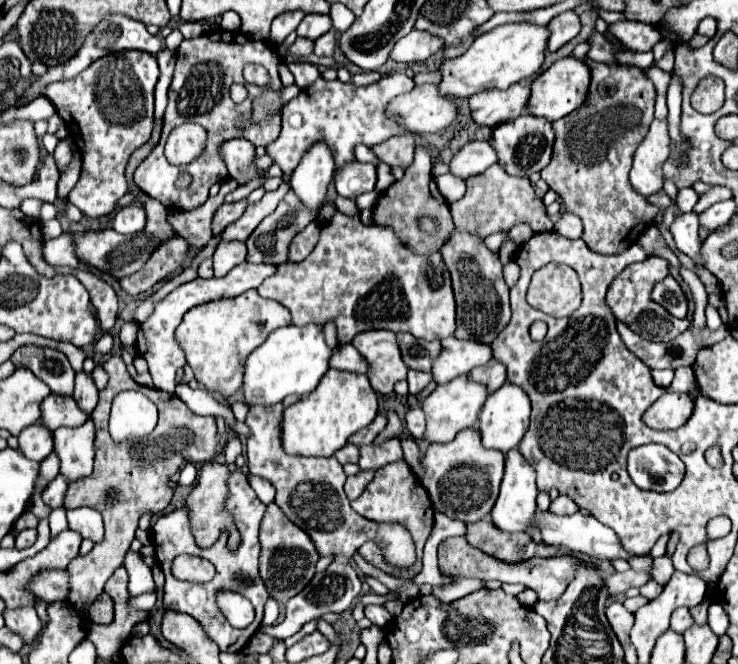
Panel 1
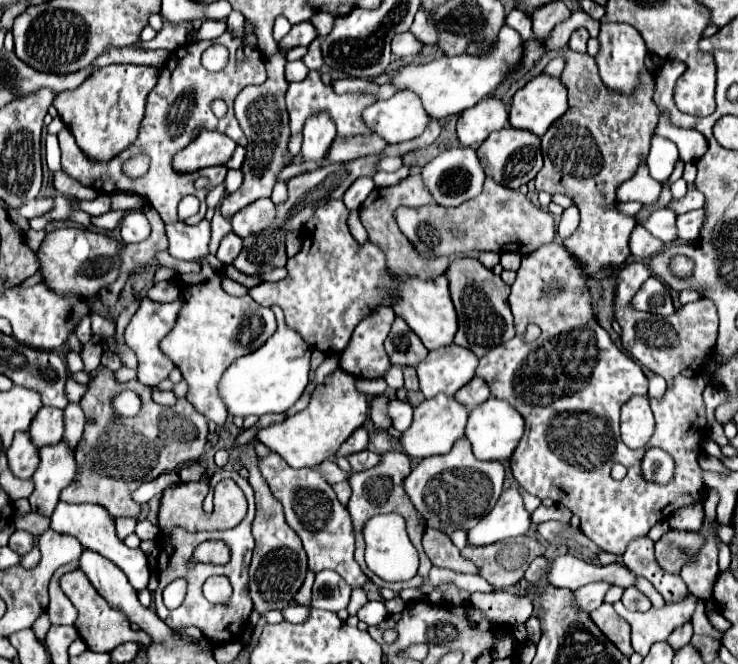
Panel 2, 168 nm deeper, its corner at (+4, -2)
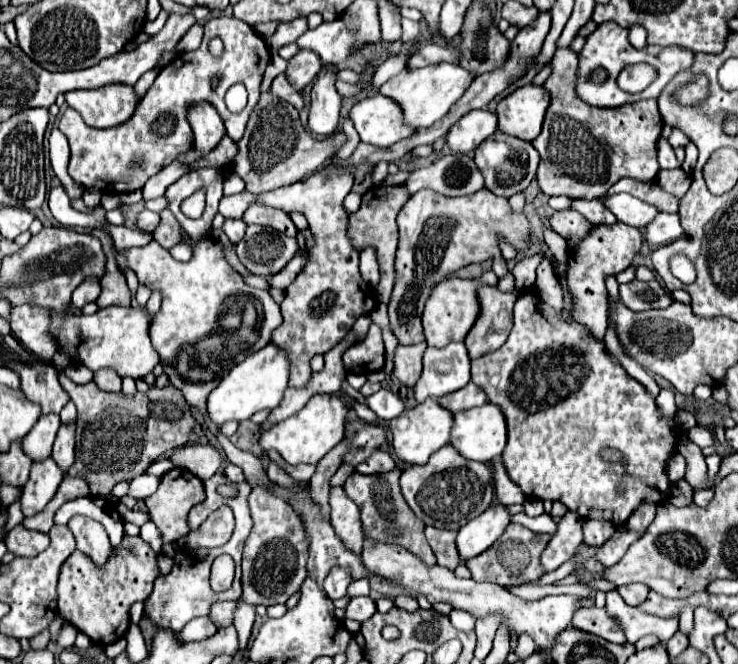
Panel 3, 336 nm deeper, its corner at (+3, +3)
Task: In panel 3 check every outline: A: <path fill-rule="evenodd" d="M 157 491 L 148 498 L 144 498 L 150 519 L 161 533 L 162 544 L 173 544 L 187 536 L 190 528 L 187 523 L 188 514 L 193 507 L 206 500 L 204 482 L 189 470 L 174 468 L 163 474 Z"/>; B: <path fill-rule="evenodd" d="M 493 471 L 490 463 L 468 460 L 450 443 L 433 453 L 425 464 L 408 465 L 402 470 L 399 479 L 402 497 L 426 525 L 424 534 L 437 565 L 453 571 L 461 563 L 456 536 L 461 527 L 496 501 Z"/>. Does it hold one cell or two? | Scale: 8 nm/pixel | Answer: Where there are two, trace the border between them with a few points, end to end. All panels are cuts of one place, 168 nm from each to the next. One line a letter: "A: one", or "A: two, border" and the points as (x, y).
A: one
B: two, border (426, 526), (430, 525), (457, 531)

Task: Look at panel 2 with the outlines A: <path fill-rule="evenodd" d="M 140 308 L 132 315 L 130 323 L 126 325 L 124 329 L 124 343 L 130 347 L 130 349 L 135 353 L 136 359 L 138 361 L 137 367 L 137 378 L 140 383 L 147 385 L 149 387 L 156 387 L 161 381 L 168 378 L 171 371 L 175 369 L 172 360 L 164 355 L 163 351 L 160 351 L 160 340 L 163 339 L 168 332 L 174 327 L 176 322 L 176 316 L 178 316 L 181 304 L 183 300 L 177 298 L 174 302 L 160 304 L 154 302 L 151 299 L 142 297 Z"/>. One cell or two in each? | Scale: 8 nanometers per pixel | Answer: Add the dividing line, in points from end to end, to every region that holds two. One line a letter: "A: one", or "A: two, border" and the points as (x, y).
A: one

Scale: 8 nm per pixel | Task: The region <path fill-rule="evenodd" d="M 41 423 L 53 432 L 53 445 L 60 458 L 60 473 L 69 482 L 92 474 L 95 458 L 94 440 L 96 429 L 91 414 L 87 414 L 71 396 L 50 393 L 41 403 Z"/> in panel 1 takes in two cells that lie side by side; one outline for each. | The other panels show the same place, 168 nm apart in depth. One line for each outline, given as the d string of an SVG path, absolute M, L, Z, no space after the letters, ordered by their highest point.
M52 392L43 399L41 413L41 423L52 432L63 426L78 427L91 418L91 414L80 409L73 397Z
M92 418L78 427L61 427L53 432L53 445L60 458L60 473L69 482L92 474L96 429Z

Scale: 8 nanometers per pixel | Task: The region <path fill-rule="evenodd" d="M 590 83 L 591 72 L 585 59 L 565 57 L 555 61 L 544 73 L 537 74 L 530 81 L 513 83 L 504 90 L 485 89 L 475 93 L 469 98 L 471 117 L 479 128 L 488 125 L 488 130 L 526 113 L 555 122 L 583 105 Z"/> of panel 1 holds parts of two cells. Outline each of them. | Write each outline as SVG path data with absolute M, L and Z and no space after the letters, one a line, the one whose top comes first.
M573 56L559 59L544 73L530 79L531 95L528 101L528 113L551 122L566 117L583 105L585 97L588 96L590 83L591 72L585 59L577 59Z
M530 81L513 83L508 89L485 89L469 98L475 124L488 125L488 130L528 113Z

